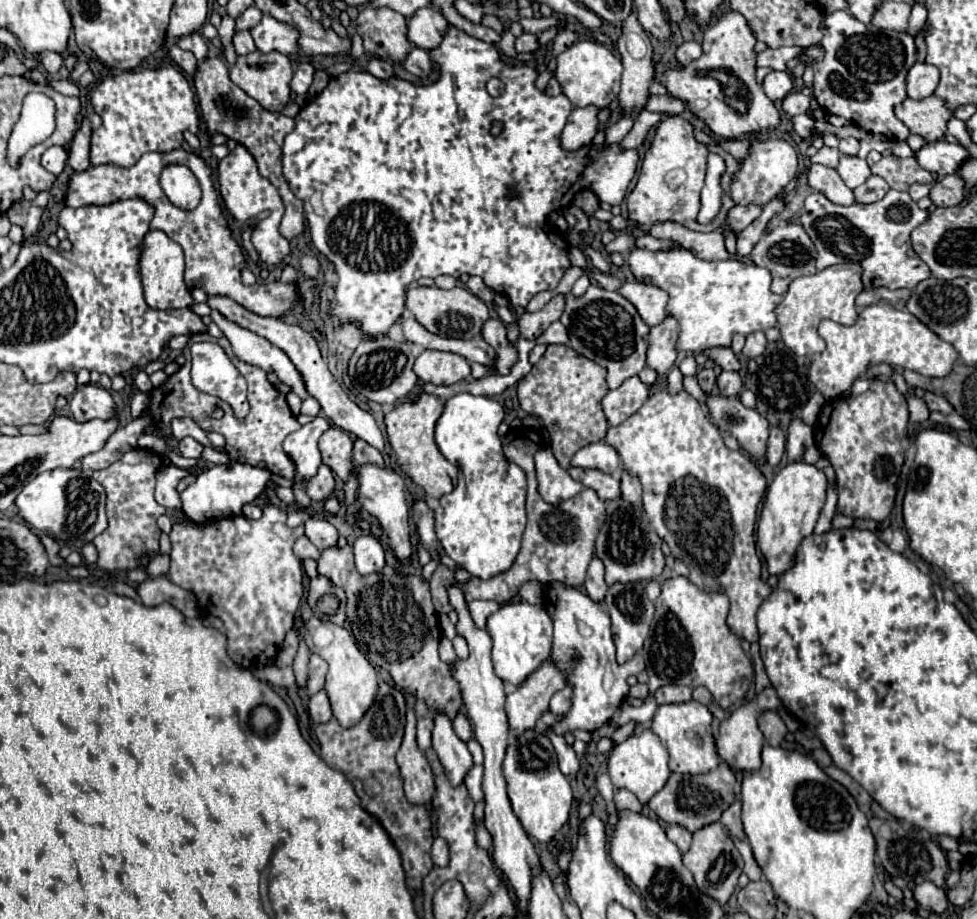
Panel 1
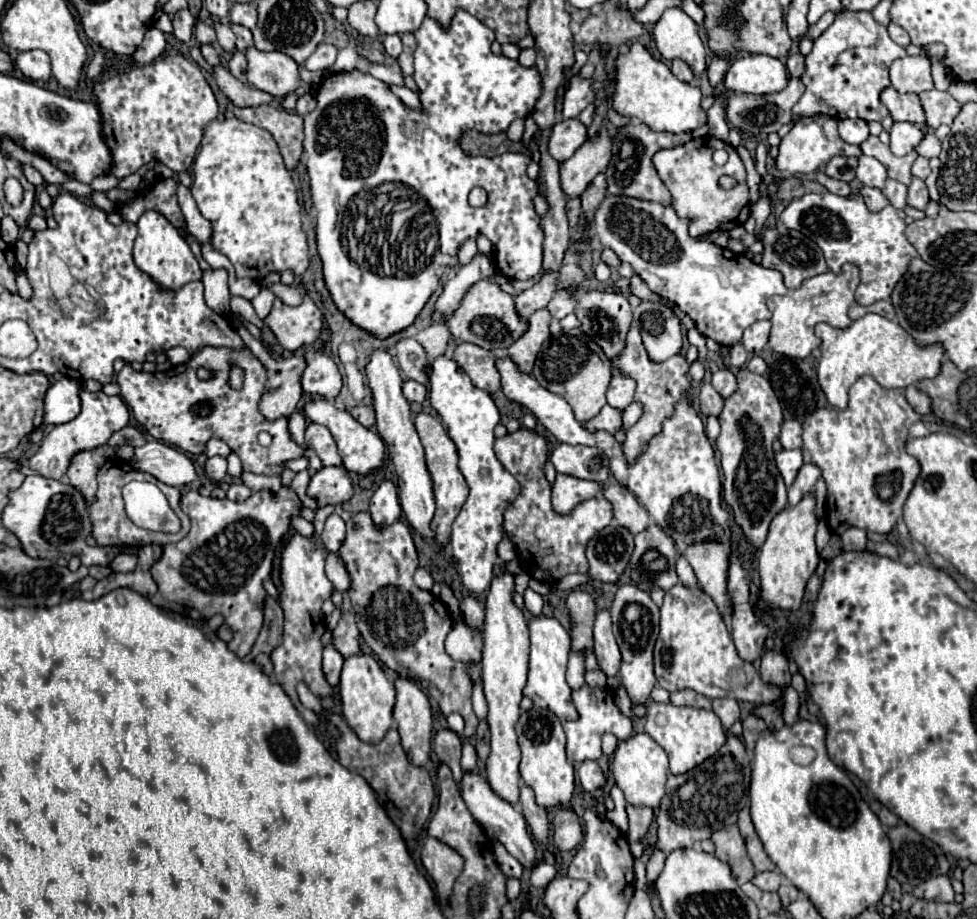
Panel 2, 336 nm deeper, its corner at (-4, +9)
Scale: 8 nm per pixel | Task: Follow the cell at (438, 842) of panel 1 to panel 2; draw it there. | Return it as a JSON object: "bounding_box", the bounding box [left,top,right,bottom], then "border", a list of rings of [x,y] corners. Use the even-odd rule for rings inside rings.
{"bounding_box":[421,837,463,899],"border":[[[425,837],[423,847],[421,847],[421,861],[423,861],[427,873],[435,881],[437,895],[441,899],[449,897],[455,879],[463,871],[463,857],[459,853],[451,851],[451,847],[447,847],[445,843],[441,843],[433,837]]]}

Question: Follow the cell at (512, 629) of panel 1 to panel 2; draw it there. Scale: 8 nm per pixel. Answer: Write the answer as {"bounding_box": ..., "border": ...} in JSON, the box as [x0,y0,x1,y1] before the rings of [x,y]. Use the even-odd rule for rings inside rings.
{"bounding_box":[523,617,577,721],"border":[[[533,617],[529,621],[529,633],[531,633],[531,655],[529,655],[529,679],[523,689],[523,695],[527,695],[535,705],[549,709],[563,721],[575,721],[577,709],[571,701],[571,687],[565,681],[565,669],[567,659],[571,653],[571,635],[569,631],[551,617]]]}

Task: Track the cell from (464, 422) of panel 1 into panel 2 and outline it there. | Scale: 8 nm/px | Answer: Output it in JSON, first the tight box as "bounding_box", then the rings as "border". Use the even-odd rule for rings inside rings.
{"bounding_box":[429,355,519,595],"border":[[[439,355],[433,363],[431,363],[431,391],[429,391],[429,401],[433,405],[433,409],[441,415],[443,423],[447,425],[447,433],[453,439],[457,451],[459,451],[459,469],[467,481],[469,487],[469,497],[465,501],[465,505],[461,507],[459,515],[453,521],[453,529],[451,529],[451,551],[453,551],[453,561],[457,565],[459,577],[463,587],[471,593],[471,595],[479,595],[483,591],[487,591],[491,579],[493,579],[493,565],[497,563],[497,545],[503,539],[503,511],[507,509],[507,505],[511,501],[515,501],[515,497],[519,495],[519,483],[517,479],[499,463],[499,459],[495,457],[493,451],[493,443],[495,443],[495,435],[493,429],[499,423],[499,411],[491,399],[489,393],[477,389],[469,375],[447,355]]]}

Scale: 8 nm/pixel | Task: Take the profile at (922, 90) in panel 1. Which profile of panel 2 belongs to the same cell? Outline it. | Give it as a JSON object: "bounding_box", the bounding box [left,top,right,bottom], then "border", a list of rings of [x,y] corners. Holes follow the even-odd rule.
{"bounding_box":[889,57,933,93],"border":[[[903,57],[895,59],[889,67],[891,85],[899,93],[921,93],[933,89],[931,63],[927,57]]]}

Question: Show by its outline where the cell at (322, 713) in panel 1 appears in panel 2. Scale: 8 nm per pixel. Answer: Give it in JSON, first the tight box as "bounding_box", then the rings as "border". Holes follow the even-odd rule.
{"bounding_box":[323,643,343,687],"border":[[[333,643],[325,645],[325,649],[323,649],[323,673],[333,687],[337,687],[337,683],[339,683],[341,667],[343,667],[343,655],[339,655],[339,651],[335,651]]]}

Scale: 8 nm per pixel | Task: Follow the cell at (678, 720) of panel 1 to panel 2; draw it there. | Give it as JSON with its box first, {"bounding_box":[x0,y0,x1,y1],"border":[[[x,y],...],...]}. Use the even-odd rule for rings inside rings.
{"bounding_box":[645,703,725,775],"border":[[[651,703],[647,707],[647,723],[645,733],[659,743],[667,757],[669,757],[669,769],[673,775],[681,775],[703,763],[707,757],[711,757],[719,747],[725,743],[725,731],[721,727],[719,717],[713,711],[695,709],[695,707],[675,707],[671,703]]]}

